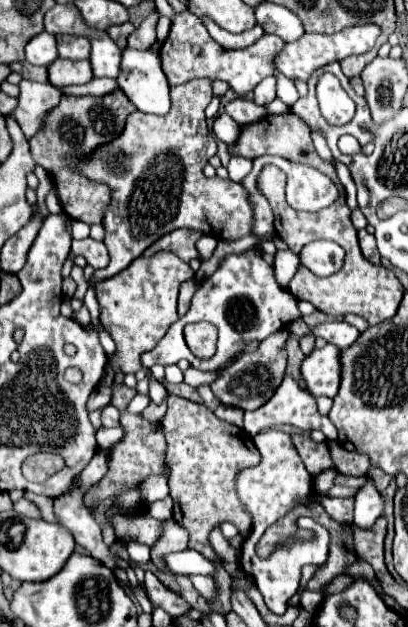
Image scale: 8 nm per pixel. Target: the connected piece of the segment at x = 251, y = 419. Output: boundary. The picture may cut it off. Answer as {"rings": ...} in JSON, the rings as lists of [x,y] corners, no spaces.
{"rings":[[[285,377],[285,379],[283,379],[283,383],[277,387],[275,395],[273,395],[265,405],[261,405],[261,407],[255,409],[255,411],[247,411],[247,413],[245,413],[245,425],[243,425],[243,429],[245,429],[251,437],[257,435],[257,433],[263,431],[263,429],[273,427],[273,425],[293,425],[293,427],[299,427],[301,431],[315,431],[315,429],[319,429],[319,431],[325,433],[327,441],[335,441],[335,439],[337,439],[337,429],[335,429],[335,425],[329,421],[329,417],[317,413],[315,399],[313,399],[305,389],[301,389],[291,377]]]}

